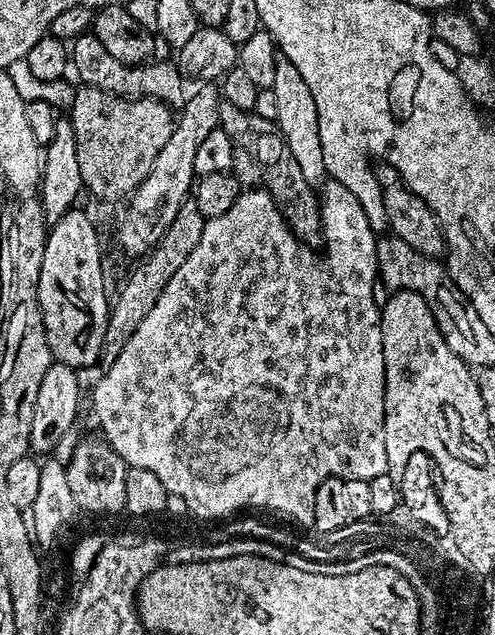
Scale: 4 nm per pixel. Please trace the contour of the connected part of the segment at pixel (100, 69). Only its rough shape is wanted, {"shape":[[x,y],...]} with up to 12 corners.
{"shape":[[92,34],[72,44],[87,88],[171,106],[187,99],[173,63],[125,64]]}

